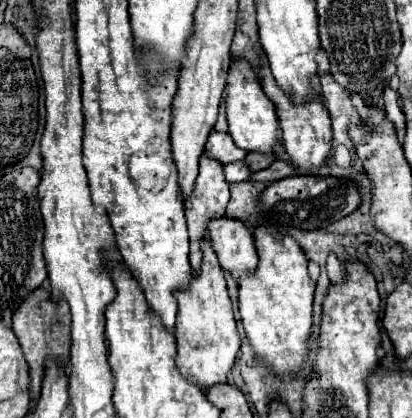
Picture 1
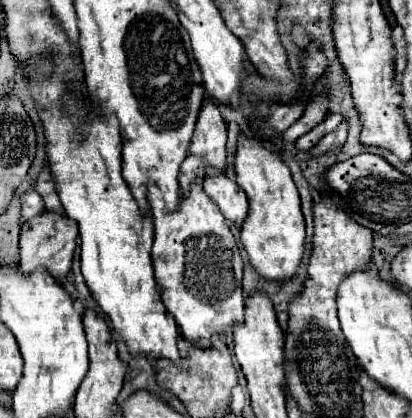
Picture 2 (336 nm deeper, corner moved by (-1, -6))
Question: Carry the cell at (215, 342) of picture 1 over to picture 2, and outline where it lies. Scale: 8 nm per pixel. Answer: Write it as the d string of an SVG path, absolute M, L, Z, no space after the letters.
M202 180L190 186L188 196L180 194L180 204L174 212L166 212L162 192L154 182L148 182L148 202L154 212L154 246L152 260L156 282L162 286L162 300L174 316L180 332L190 342L206 348L214 334L242 322L242 256L216 202L208 198Z

